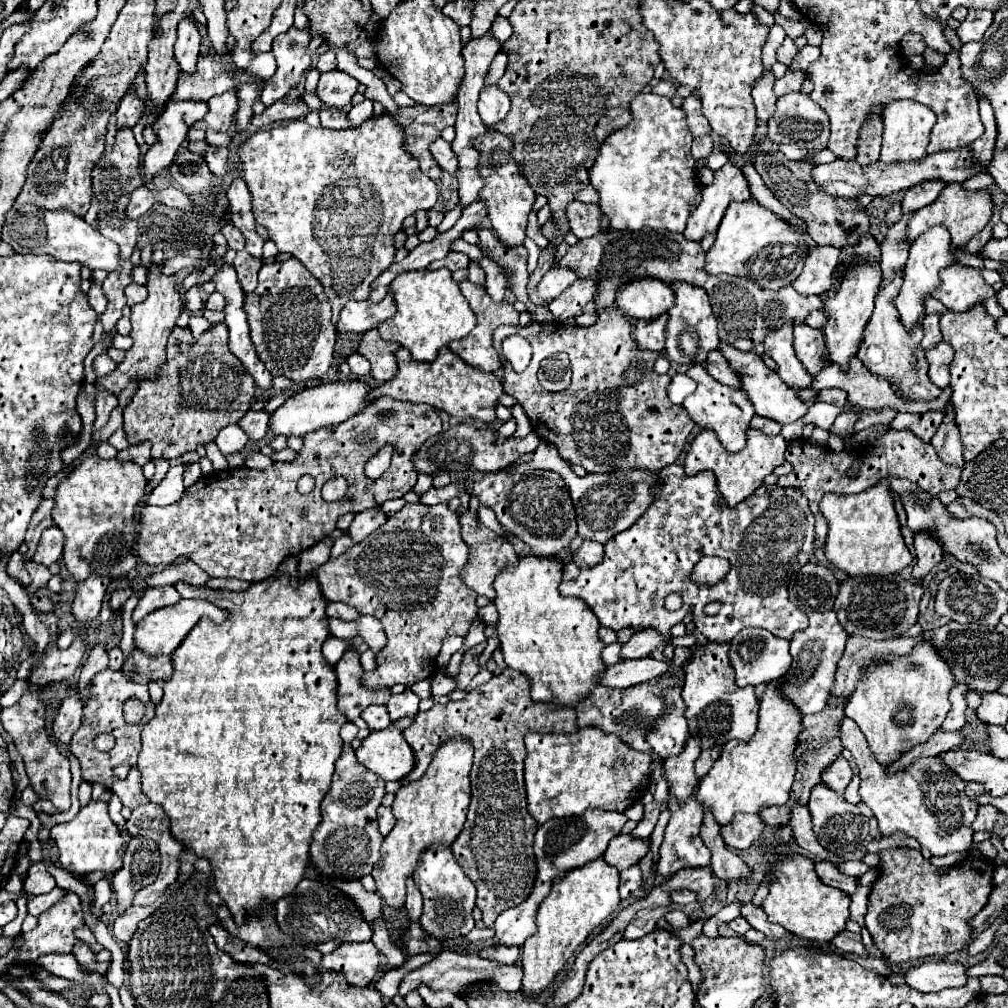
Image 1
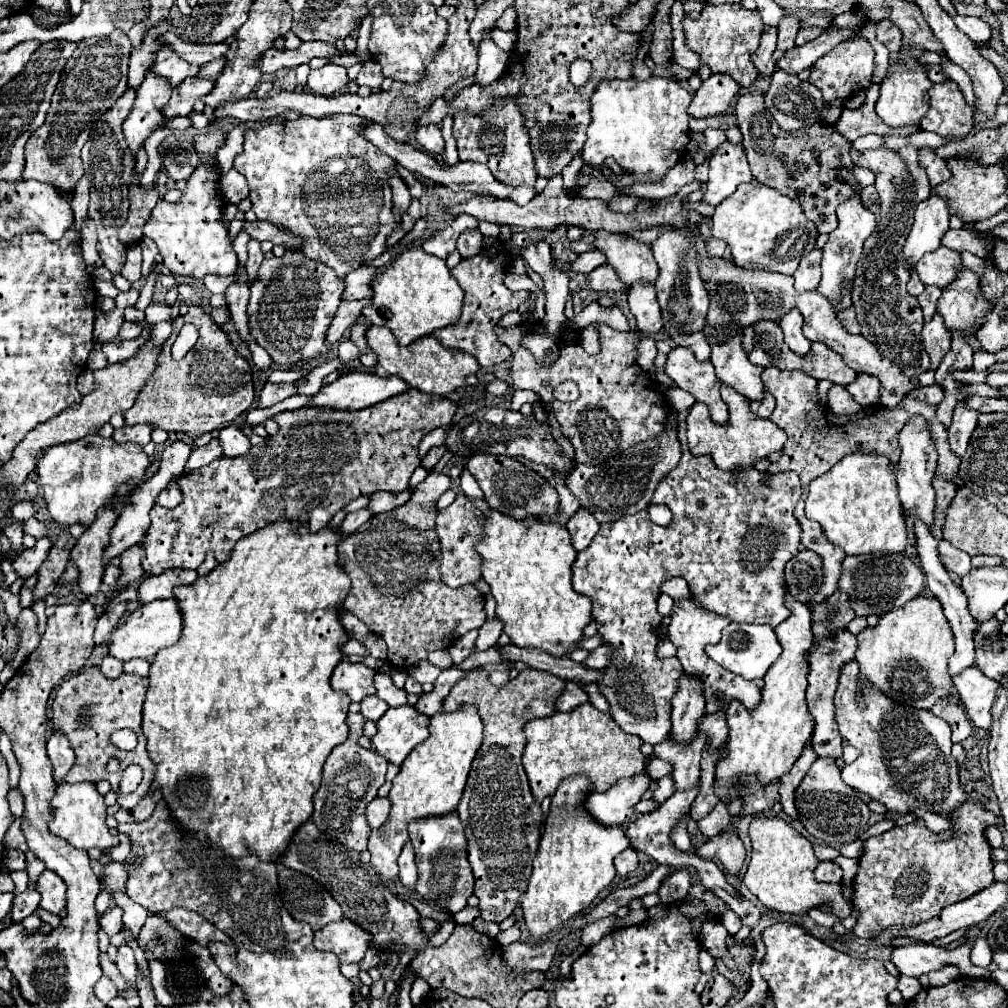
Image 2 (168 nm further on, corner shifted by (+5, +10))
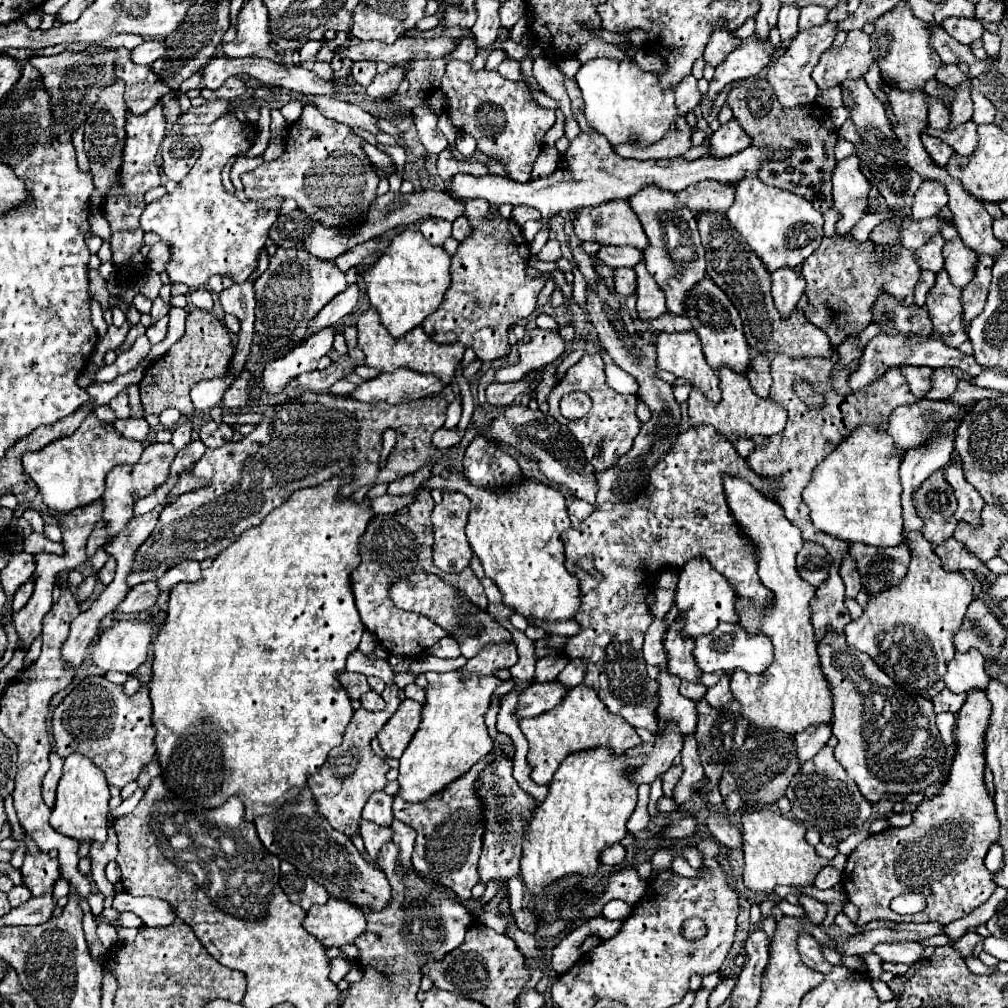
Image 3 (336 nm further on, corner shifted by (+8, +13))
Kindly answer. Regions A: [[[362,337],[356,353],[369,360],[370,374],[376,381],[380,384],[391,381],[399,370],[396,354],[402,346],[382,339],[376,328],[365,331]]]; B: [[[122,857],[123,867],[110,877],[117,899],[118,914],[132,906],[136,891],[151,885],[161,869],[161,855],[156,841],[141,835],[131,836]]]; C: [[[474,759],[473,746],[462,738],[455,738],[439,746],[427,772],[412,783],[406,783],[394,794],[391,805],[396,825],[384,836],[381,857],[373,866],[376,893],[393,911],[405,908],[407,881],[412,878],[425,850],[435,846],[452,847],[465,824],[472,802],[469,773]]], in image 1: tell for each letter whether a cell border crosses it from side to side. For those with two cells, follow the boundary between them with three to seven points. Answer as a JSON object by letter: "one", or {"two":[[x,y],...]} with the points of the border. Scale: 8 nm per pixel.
{"A":"one","B":"one","C":"one"}

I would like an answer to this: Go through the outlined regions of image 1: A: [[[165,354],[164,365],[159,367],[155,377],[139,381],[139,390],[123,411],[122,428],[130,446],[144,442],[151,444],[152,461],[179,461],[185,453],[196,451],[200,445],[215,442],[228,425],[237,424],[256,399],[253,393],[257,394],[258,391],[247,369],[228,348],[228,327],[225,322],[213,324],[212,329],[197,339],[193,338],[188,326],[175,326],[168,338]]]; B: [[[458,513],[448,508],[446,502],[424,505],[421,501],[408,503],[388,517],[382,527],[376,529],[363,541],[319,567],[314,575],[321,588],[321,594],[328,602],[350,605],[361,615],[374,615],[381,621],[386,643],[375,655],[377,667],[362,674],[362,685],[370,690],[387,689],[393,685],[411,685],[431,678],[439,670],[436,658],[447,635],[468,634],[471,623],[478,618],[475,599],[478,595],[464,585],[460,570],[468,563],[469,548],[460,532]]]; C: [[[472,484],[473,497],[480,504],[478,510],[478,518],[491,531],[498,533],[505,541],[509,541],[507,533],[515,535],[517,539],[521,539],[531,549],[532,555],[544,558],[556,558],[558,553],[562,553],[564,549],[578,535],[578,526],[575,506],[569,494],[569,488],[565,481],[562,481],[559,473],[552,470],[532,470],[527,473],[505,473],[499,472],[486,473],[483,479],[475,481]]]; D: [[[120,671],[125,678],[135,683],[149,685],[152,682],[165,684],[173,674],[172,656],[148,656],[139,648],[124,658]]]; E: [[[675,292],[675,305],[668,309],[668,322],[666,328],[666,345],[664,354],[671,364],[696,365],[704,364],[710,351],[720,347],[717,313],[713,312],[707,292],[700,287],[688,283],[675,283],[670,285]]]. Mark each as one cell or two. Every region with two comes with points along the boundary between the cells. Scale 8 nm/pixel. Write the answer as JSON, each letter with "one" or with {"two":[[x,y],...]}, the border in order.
{"A":"one","B":"one","C":{"two":[[480,506],[487,506],[507,532]]},"D":"one","E":"one"}

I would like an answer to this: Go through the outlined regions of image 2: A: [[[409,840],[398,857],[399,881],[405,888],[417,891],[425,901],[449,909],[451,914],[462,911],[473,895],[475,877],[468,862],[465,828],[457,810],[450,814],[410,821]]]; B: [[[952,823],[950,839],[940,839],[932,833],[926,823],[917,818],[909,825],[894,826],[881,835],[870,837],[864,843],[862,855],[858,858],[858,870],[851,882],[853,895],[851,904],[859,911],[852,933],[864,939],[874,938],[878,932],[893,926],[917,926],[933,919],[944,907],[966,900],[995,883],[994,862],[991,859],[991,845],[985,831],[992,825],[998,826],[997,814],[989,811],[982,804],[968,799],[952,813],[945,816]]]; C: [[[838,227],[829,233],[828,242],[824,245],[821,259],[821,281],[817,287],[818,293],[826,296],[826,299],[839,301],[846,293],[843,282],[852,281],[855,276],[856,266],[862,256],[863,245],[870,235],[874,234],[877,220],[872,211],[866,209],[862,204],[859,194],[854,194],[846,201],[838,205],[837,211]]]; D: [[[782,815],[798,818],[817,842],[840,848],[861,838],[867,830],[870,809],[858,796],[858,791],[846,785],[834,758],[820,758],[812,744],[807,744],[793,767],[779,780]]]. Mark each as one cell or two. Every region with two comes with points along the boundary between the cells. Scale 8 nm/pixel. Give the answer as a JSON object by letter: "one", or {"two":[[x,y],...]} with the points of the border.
{"A":{"two":[[409,840],[414,849],[416,866],[415,888]]},"B":"one","C":"one","D":{"two":[[819,756],[809,766],[794,791],[794,805],[797,817]]}}

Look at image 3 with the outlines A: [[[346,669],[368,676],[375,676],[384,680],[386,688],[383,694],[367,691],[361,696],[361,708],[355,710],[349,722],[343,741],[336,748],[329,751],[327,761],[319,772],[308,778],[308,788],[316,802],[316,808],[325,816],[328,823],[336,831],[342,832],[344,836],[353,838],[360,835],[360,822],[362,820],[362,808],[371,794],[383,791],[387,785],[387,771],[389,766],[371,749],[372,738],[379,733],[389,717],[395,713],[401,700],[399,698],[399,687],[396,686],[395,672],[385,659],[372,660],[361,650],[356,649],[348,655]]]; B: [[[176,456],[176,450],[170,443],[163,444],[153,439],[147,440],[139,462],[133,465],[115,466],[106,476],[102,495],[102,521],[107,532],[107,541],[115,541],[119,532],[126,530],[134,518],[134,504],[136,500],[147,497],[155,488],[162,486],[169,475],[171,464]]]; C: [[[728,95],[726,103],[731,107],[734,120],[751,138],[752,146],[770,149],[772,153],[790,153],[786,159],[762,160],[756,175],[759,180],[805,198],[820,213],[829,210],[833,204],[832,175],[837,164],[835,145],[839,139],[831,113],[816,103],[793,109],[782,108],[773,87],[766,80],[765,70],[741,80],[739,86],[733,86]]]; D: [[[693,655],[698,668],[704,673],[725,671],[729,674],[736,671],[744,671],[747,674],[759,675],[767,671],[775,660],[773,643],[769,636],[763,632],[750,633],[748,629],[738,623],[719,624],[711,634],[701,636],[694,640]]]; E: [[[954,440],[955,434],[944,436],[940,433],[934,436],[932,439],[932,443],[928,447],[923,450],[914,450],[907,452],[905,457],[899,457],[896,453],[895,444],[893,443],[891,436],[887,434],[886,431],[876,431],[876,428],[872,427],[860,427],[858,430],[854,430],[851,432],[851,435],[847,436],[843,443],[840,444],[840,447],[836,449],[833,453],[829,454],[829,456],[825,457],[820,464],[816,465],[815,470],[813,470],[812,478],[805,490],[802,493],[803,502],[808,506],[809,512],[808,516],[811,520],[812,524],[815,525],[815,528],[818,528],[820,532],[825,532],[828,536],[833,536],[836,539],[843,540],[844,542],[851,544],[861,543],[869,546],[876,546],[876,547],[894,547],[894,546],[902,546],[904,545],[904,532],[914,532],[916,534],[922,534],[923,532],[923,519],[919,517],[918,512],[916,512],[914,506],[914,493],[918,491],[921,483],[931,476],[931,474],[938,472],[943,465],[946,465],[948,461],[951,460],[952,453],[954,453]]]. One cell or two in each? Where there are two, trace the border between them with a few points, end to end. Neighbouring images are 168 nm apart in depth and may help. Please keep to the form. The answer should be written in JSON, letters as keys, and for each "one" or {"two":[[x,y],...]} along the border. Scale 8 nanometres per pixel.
{"A":{"two":[[383,694],[385,705],[381,709],[370,711],[362,707]]},"B":"one","C":"one","D":"one","E":{"two":[[901,458],[898,472],[901,487],[899,502],[902,510],[904,531]]}}

